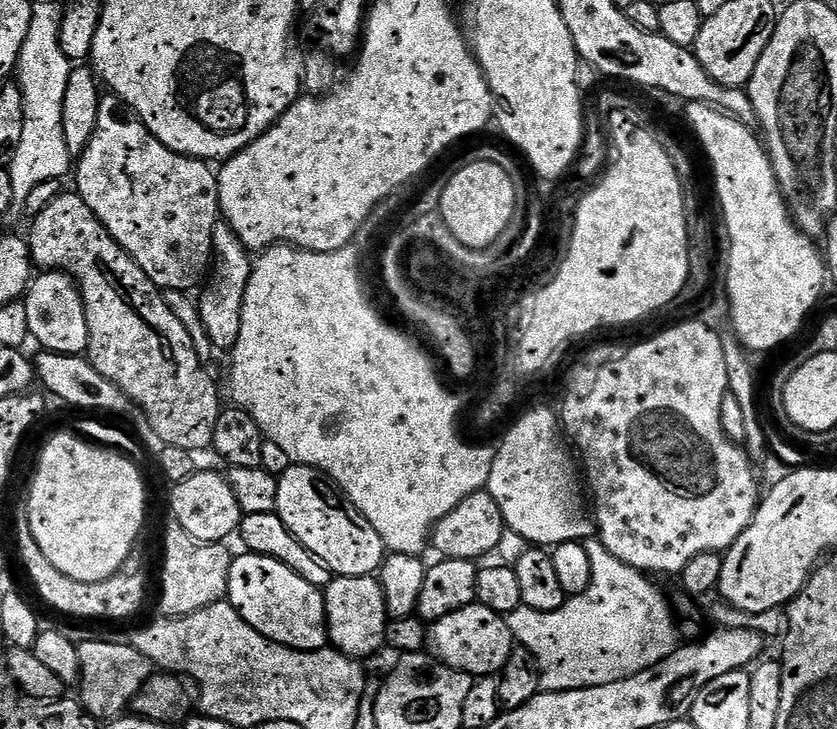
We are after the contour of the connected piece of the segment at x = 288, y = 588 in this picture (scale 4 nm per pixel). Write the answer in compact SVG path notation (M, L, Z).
M237 555L232 561L226 597L227 603L235 606L240 617L275 644L303 652L329 647L323 591L274 558L243 555Z

